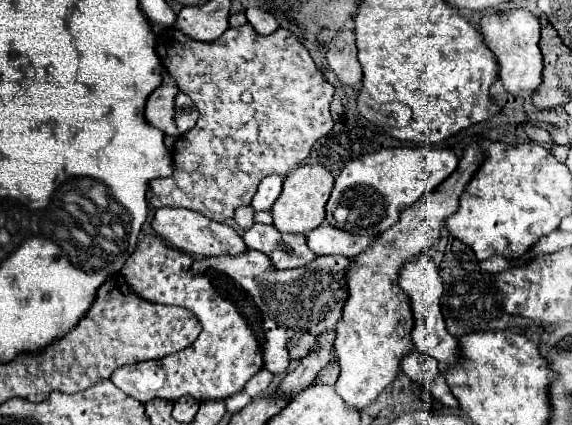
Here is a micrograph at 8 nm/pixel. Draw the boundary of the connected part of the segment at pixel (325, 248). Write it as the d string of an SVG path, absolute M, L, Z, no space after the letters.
M321 224L319 228L307 234L307 244L317 256L341 254L347 258L359 256L365 248L369 248L377 236L359 236L345 230L339 230L331 224Z

